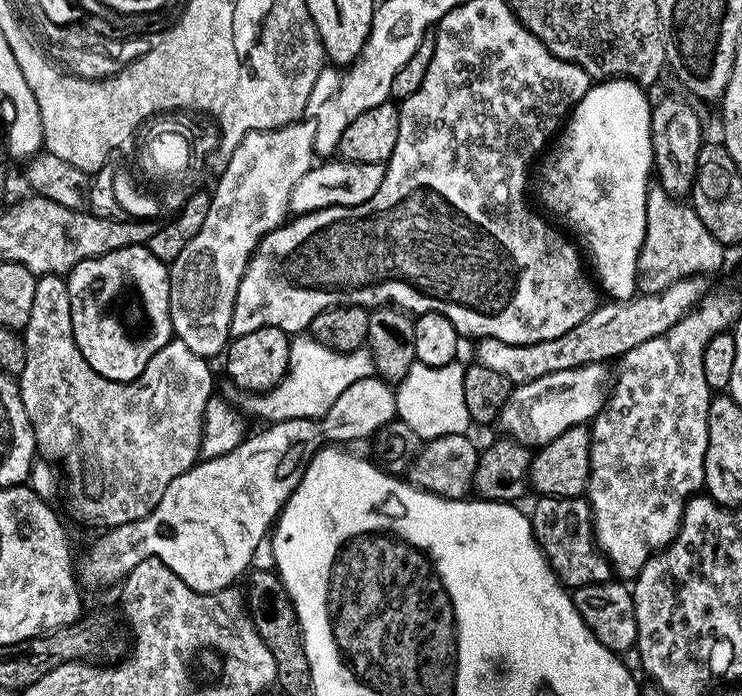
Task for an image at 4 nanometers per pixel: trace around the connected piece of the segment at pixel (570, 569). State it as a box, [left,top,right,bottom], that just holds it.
[530,496,610,590]

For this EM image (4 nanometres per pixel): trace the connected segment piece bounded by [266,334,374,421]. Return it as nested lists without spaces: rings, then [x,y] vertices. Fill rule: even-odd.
[[[310,334],[293,335],[291,341],[286,374],[266,394],[266,400],[272,407],[273,421],[294,418],[319,420],[338,401],[342,390],[373,375],[372,353],[367,347],[359,348],[356,352],[336,352],[333,348],[318,343]]]

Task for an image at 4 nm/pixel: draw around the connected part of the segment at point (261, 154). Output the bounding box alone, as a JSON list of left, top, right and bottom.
[168,118,314,358]

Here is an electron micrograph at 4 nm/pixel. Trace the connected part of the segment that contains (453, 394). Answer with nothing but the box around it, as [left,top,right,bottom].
[397,361,471,440]

